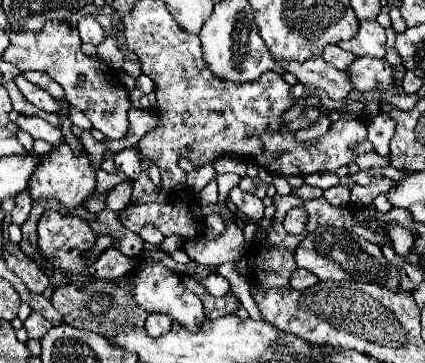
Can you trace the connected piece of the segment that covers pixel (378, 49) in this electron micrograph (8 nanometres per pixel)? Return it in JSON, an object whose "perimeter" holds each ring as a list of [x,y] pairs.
{"perimeter":[[[361,19],[357,35],[349,41],[339,41],[337,45],[345,51],[351,51],[357,57],[363,57],[363,55],[383,57],[385,55],[385,31],[375,19]]]}

